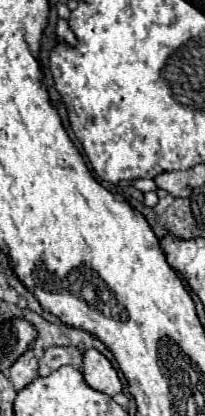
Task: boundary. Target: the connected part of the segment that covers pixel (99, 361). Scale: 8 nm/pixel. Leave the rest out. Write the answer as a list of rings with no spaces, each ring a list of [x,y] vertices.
[[[90,348],[88,352],[84,352],[82,372],[88,386],[92,386],[94,390],[104,392],[108,396],[122,392],[122,382],[118,378],[118,372],[110,364],[110,360],[104,354],[100,354],[96,348]]]

